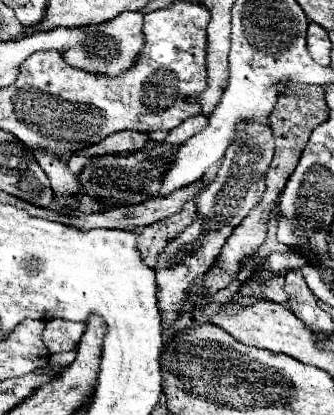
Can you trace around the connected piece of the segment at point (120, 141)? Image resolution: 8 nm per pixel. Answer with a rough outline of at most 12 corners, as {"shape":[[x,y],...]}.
{"shape":[[118,132],[78,154],[104,156],[136,152],[150,142],[148,132]]}

